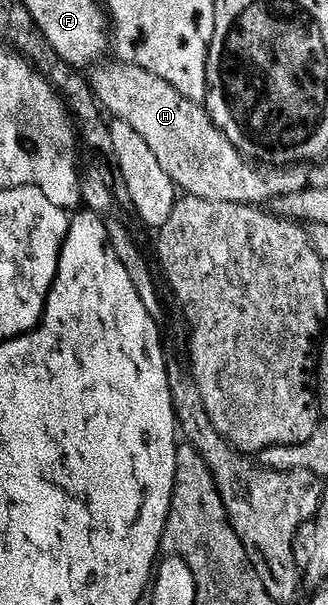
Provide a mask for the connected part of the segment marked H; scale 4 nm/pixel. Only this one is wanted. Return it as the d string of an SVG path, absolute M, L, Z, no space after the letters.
M118 59L112 62L90 70L91 89L114 120L129 123L149 143L176 190L197 199L259 207L281 195L293 195L293 191L308 188L306 168L287 167L280 171L275 167L260 167L225 139L200 102L185 99L181 91L169 87L157 75L149 75L149 71L141 71L141 67L124 65Z

